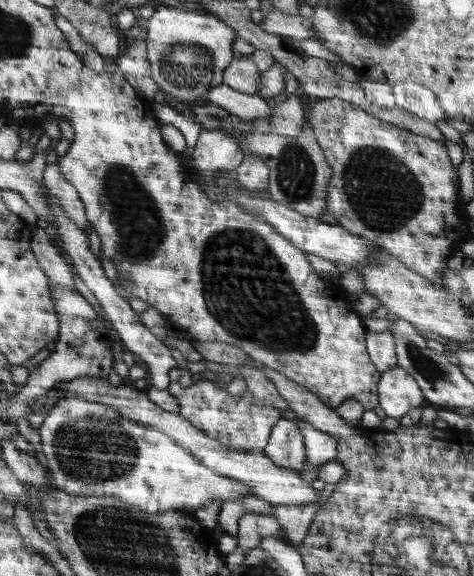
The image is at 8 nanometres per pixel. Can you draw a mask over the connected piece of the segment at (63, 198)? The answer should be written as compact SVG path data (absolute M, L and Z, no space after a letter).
M59 162L50 163L45 167L43 181L52 192L62 209L68 214L68 217L74 221L78 229L81 229L86 237L85 232L88 226L85 214L85 205L80 201L79 193L76 188L61 174Z

